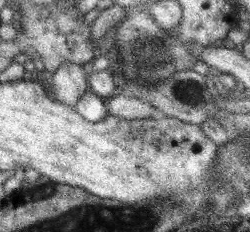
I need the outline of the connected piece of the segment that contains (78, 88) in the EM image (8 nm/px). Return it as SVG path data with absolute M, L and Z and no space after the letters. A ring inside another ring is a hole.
M68 61L56 68L50 83L53 99L72 108L78 97L89 90L87 74L84 73L82 65Z

